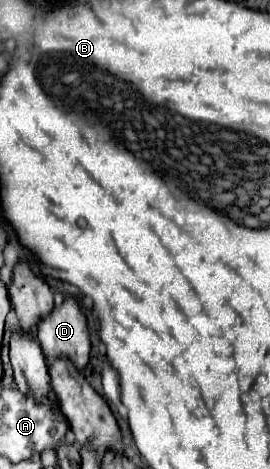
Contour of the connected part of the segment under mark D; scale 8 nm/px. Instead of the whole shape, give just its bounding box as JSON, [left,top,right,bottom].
[37,296,91,370]

